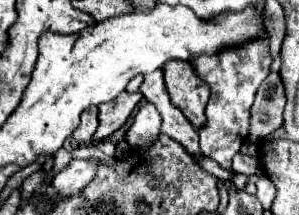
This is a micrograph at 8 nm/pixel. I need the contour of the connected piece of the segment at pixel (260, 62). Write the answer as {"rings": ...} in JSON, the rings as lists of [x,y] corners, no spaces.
{"rings":[[[269,38],[249,40],[247,44],[241,44],[241,48],[239,46],[223,48],[213,56],[209,54],[193,56],[191,66],[195,68],[197,76],[205,80],[207,86],[211,88],[211,98],[205,110],[207,124],[199,130],[201,152],[219,164],[221,160],[233,160],[233,156],[239,152],[239,148],[249,136],[249,116],[251,116],[255,92],[269,74],[269,66],[271,66]]]}

